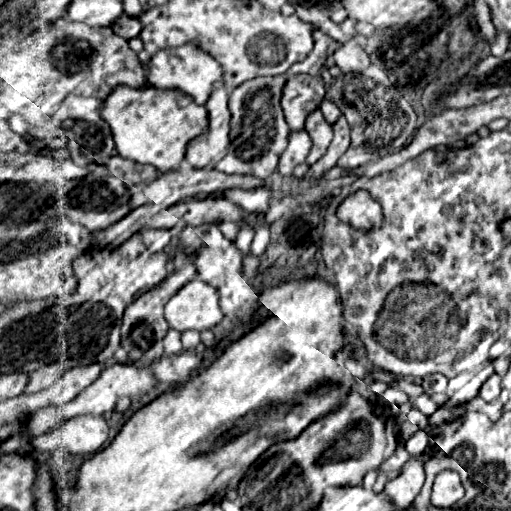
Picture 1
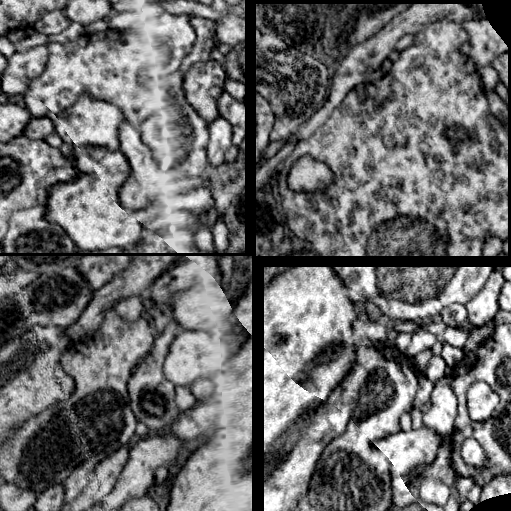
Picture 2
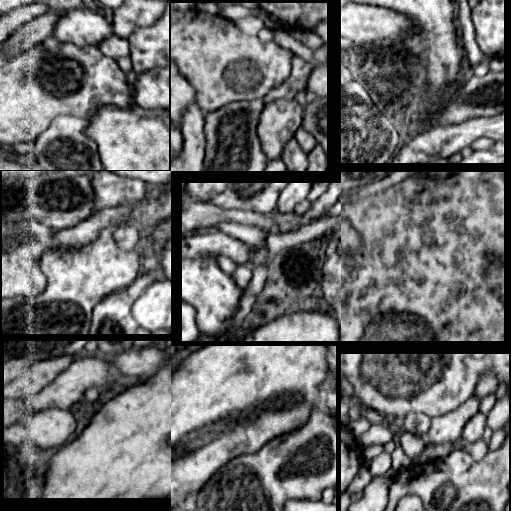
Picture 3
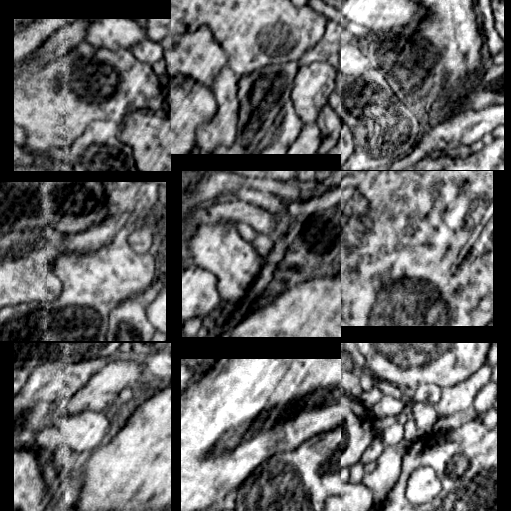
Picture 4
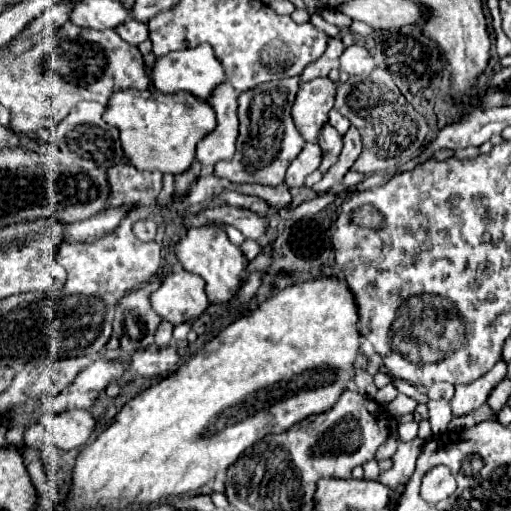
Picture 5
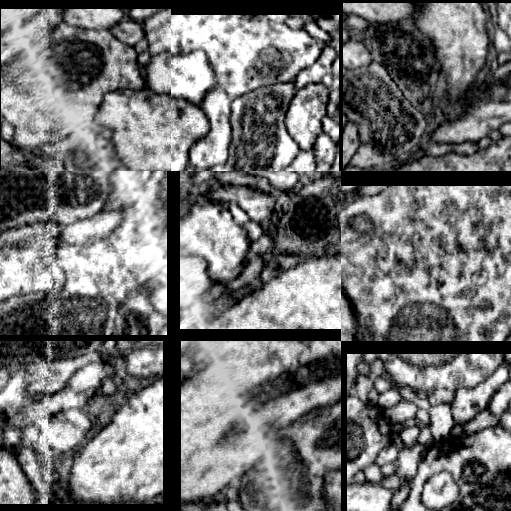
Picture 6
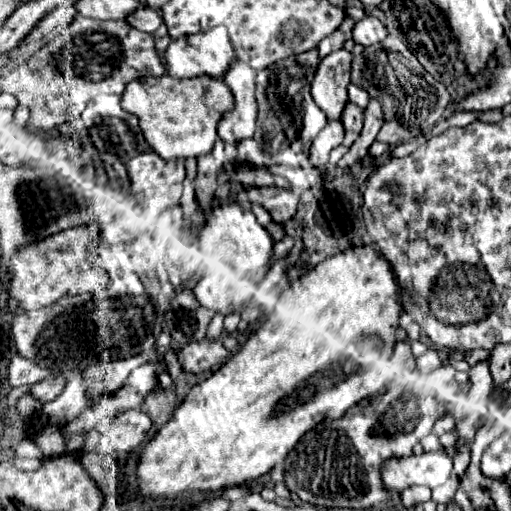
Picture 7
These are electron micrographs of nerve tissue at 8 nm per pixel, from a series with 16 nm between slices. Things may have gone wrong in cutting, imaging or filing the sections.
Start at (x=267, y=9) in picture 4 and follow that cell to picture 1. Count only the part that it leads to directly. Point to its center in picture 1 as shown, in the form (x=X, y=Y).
(x=225, y=22)

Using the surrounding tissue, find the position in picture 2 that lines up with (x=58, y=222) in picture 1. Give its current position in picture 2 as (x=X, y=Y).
(x=32, y=330)

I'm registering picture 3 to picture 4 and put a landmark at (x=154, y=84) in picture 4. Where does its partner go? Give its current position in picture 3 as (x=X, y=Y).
(x=119, y=79)

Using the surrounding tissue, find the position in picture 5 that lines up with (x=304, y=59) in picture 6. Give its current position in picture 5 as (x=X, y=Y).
(x=310, y=52)

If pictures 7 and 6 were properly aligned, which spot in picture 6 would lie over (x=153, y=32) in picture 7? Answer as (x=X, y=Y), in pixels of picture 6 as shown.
(x=135, y=44)

